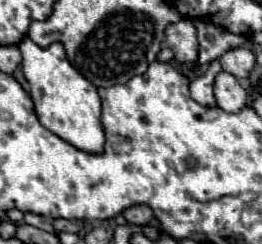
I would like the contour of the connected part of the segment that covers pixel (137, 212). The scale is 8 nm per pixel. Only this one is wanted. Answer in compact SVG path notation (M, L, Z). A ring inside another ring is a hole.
M148 205L128 207L122 215L126 217L126 221L128 221L130 225L146 225L146 223L150 223L150 219L154 217L154 213L152 213L152 209L150 209Z

